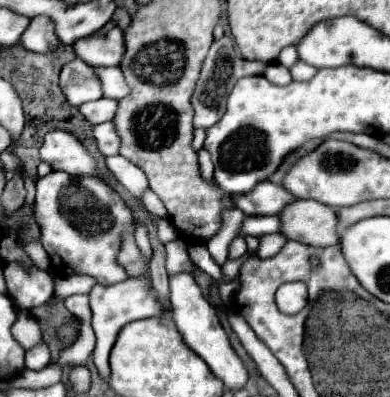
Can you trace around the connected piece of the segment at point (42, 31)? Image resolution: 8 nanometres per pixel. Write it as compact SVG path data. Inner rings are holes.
M33 17L31 21L35 21L35 25L31 25L27 33L23 33L21 45L35 53L55 51L61 45L59 37L55 35L55 21L49 17Z

